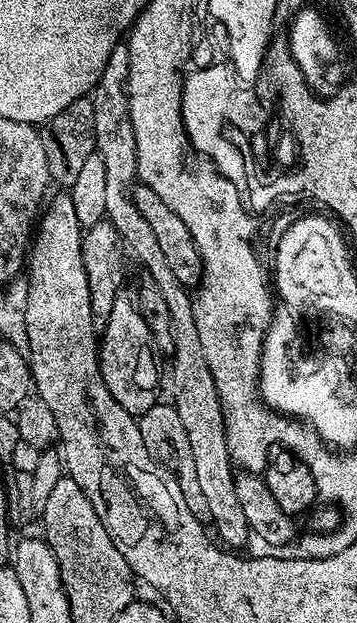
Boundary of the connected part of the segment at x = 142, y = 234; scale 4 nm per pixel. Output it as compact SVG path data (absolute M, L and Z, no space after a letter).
M119 43L112 50L104 72L94 87L90 99L94 112L94 148L104 160L104 173L108 175L108 185L104 187L104 208L106 218L114 225L123 247L134 253L134 258L143 266L145 277L156 280L156 288L164 295L168 304L168 316L172 318L172 340L174 341L174 371L170 374L170 394L174 411L184 423L188 432L188 444L192 448L192 461L196 463L196 477L208 503L208 522L217 541L226 548L238 548L251 541L250 525L244 520L244 508L236 500L234 488L235 473L230 472L232 452L226 443L226 425L222 419L222 406L218 402L216 384L212 372L208 372L208 362L200 348L200 338L196 332L193 299L191 293L176 280L163 250L148 225L148 220L140 216L136 208L132 187L138 178L136 164L136 136L132 132L132 120L128 116L126 80L130 67L130 49Z

